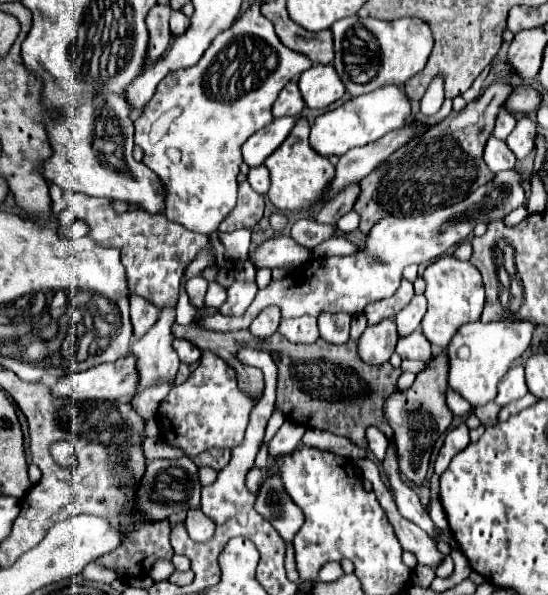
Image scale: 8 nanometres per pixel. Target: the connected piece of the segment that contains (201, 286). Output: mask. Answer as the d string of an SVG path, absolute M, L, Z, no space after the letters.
M195 276L195 278L191 278L191 280L185 284L185 290L187 290L187 294L189 294L191 304L193 304L197 310L203 310L203 308L205 308L205 294L207 294L207 280L201 278L201 276Z

